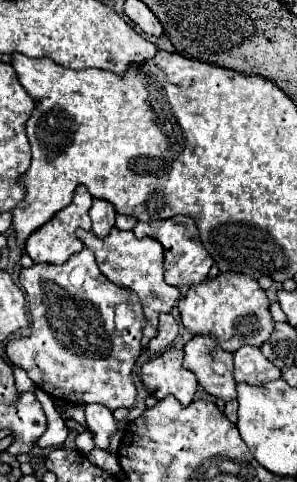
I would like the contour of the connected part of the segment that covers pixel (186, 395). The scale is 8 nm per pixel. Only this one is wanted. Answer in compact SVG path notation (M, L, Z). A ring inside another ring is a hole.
M170 346L162 354L150 358L140 368L140 380L144 388L156 400L172 394L180 404L190 404L196 392L196 376L182 366L184 352Z

